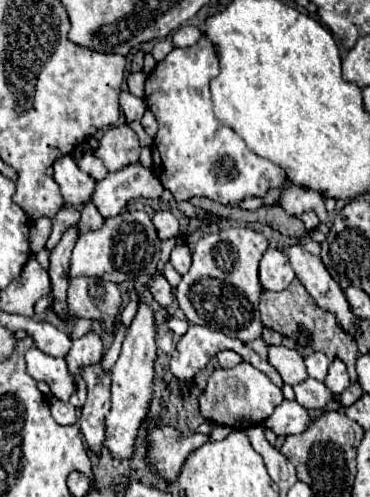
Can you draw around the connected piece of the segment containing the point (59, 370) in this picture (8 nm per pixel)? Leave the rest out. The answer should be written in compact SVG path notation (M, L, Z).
M33 346L25 352L25 360L27 372L35 380L45 380L57 400L69 400L75 394L75 380L71 380L71 372L67 372L65 358L47 356Z

